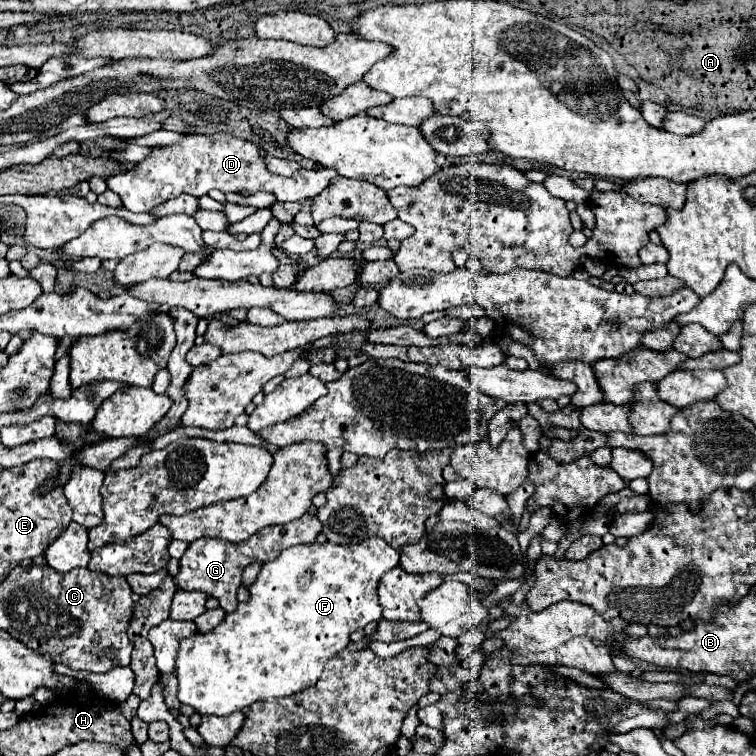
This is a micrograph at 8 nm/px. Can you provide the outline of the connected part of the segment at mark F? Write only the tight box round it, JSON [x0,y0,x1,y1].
[175,537,399,715]

